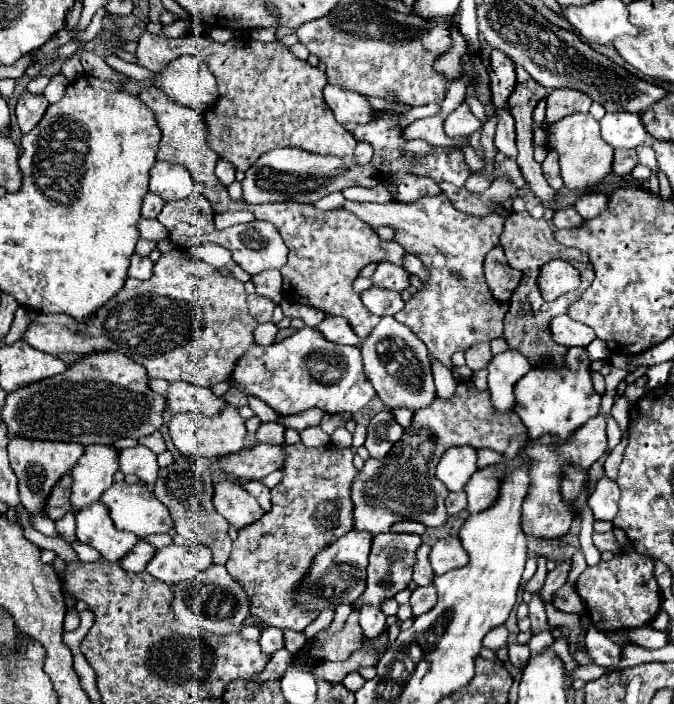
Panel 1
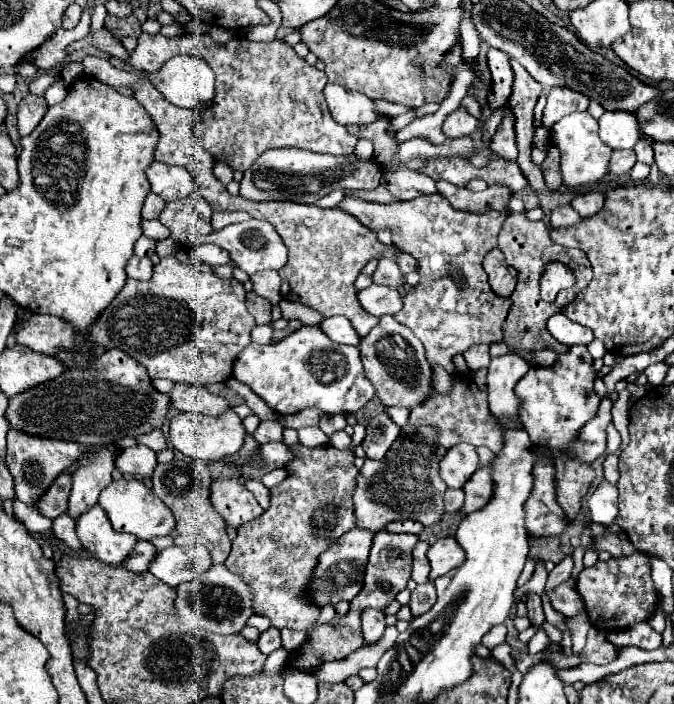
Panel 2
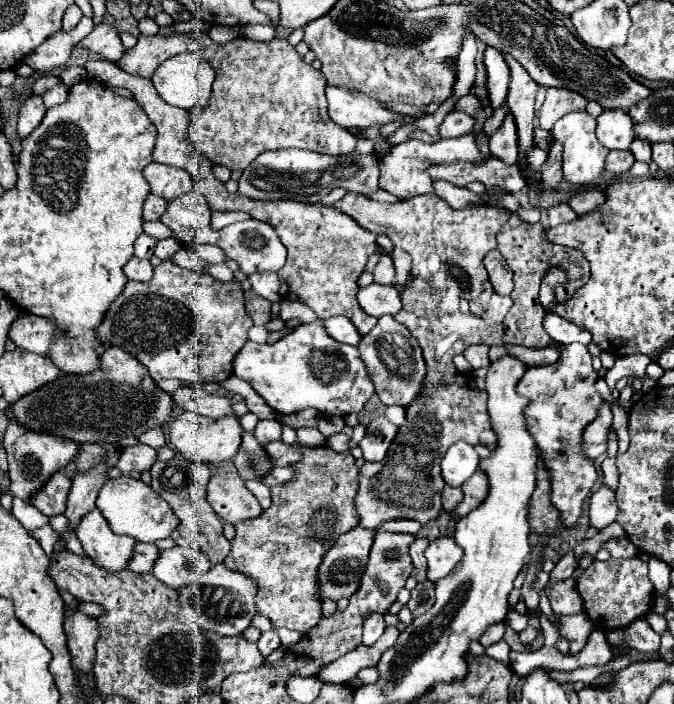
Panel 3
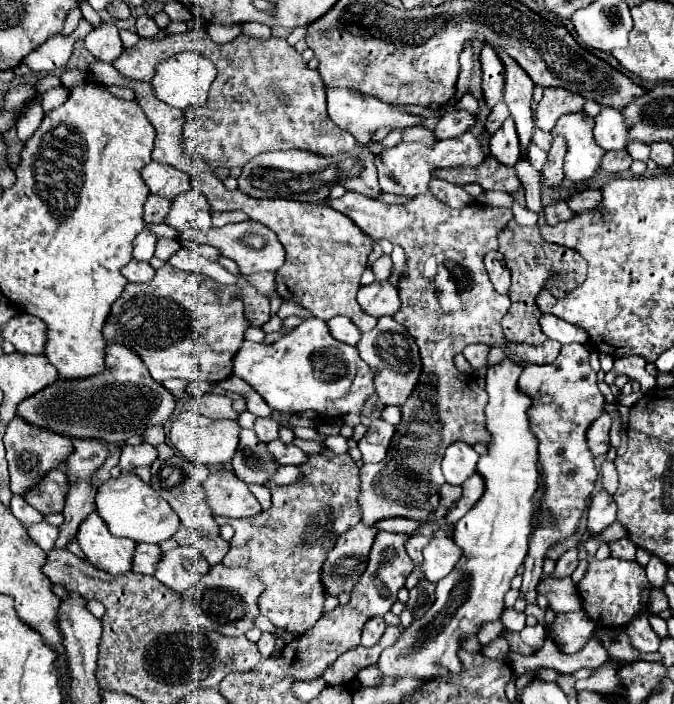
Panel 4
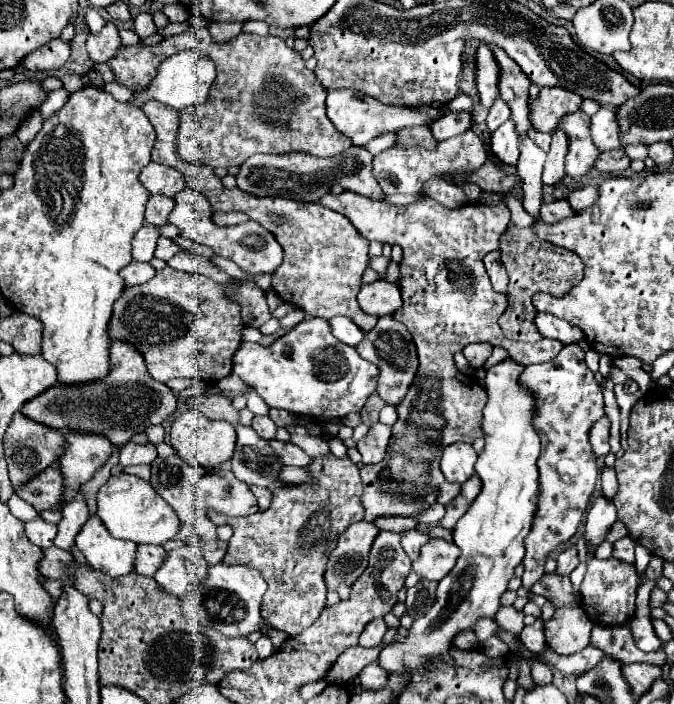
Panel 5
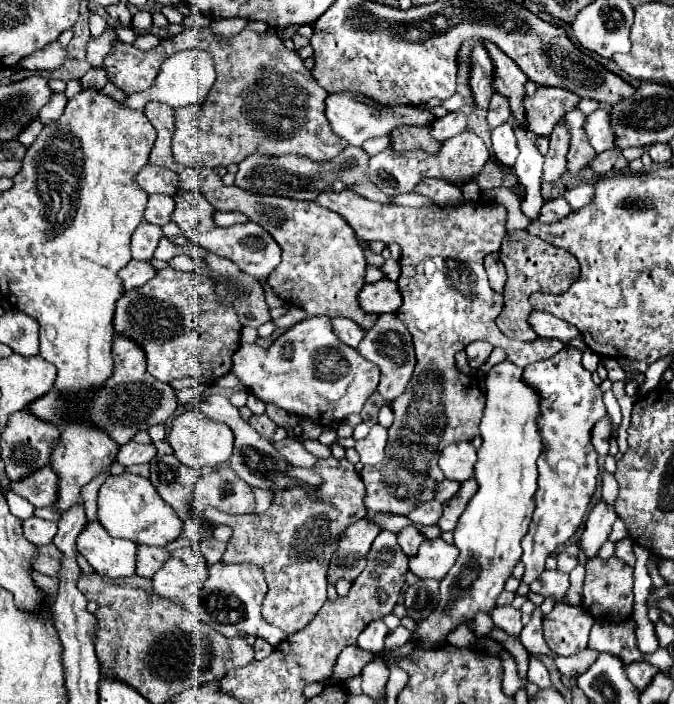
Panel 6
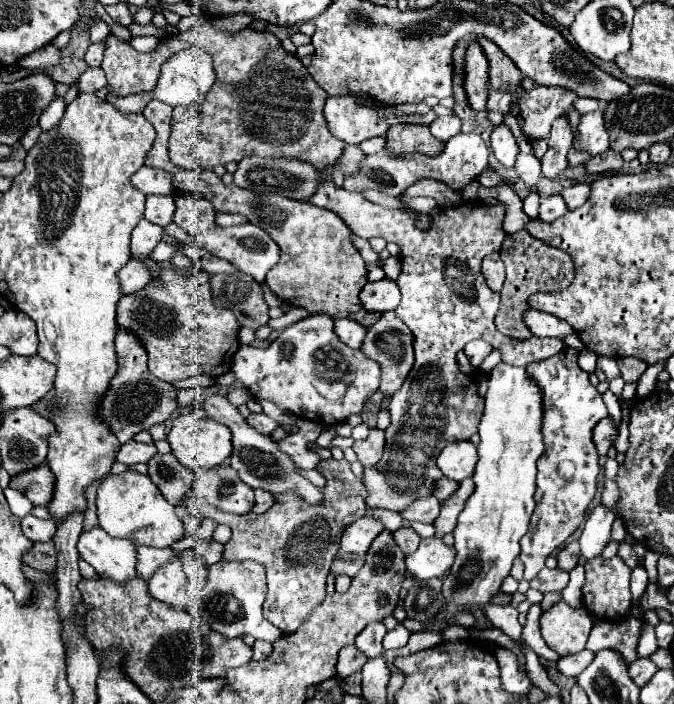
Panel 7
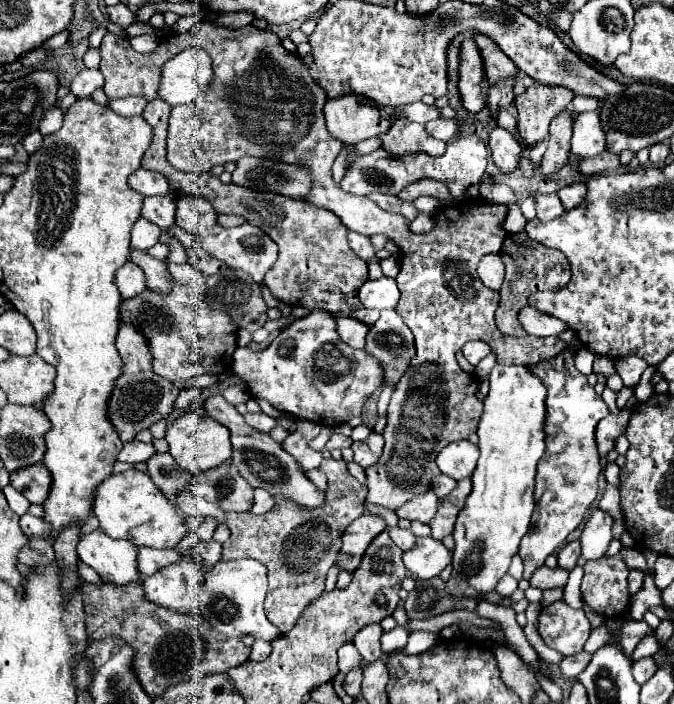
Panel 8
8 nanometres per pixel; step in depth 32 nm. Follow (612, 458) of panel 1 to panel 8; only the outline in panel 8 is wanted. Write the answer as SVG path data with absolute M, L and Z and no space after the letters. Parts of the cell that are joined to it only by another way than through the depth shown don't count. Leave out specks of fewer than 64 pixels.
M608 484L606 490L604 490L604 496L602 496L600 504L598 504L598 508L600 508L602 512L606 512L608 516L612 516L612 520L622 522L624 514L622 514L622 510L620 510L620 492L618 492L618 488L614 488L614 486Z

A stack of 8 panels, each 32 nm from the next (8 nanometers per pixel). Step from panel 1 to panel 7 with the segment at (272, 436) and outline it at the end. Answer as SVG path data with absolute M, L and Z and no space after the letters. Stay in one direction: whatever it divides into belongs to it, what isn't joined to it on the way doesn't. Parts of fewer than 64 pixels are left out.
M250 414L248 418L246 418L246 422L252 426L252 428L256 428L260 434L272 434L272 430L278 426L272 418L268 418L266 414Z

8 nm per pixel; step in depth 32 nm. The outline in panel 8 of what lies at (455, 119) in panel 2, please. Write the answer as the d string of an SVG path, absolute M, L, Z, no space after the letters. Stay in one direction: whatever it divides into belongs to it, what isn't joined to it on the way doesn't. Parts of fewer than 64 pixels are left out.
M438 118L438 120L430 120L424 124L426 132L430 136L434 136L436 140L444 140L448 142L454 134L456 134L456 122L458 120L450 120L450 118Z

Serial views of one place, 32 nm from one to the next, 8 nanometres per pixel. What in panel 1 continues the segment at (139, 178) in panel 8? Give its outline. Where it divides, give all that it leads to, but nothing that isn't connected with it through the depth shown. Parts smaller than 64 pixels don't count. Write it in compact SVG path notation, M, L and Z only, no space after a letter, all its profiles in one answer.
M156 162L150 170L150 192L162 196L166 202L182 200L194 194L194 182L184 166Z

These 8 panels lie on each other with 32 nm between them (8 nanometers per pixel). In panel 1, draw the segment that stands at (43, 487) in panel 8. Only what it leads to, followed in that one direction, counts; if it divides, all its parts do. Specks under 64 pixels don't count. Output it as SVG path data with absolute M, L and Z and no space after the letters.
M66 474L52 488L52 492L44 504L44 514L52 520L58 520L64 514L68 514L70 512L70 504L68 504L70 492L72 492L72 478L70 478L70 474Z

